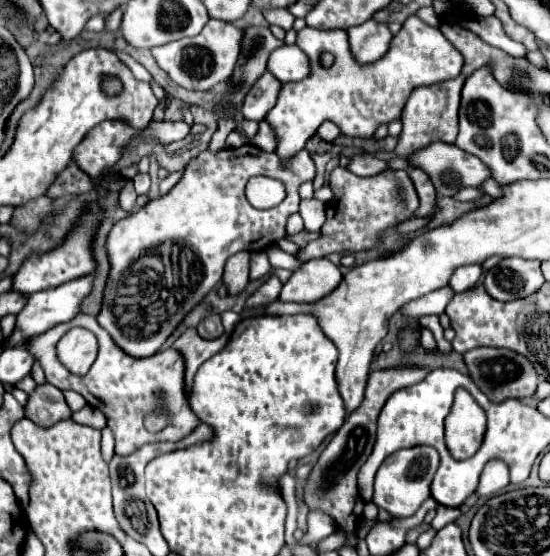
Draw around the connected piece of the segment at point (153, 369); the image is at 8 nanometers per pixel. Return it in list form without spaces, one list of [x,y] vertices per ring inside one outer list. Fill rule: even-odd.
[[[84,313],[76,315],[72,321],[68,321],[64,325],[54,325],[52,329],[48,329],[40,337],[30,337],[30,341],[24,345],[40,361],[48,383],[52,383],[54,387],[58,387],[62,391],[64,389],[78,391],[80,395],[84,395],[88,405],[98,407],[106,415],[108,427],[112,429],[112,433],[116,437],[116,453],[118,455],[130,455],[132,451],[140,449],[146,443],[180,441],[180,439],[188,437],[188,433],[192,433],[192,429],[196,429],[196,425],[200,423],[196,413],[190,409],[188,399],[186,399],[186,391],[184,391],[184,371],[186,371],[184,357],[182,357],[182,353],[178,353],[172,347],[166,351],[160,351],[152,357],[146,357],[146,359],[134,359],[134,357],[126,355],[112,341],[112,337],[98,325],[96,317],[84,315]],[[72,327],[90,329],[98,337],[100,351],[98,351],[94,365],[90,367],[90,371],[86,375],[72,375],[58,361],[58,355],[56,355],[56,343]],[[152,409],[166,409],[170,413],[170,425],[160,433],[146,431],[146,427],[142,423],[144,415],[150,413]]]

